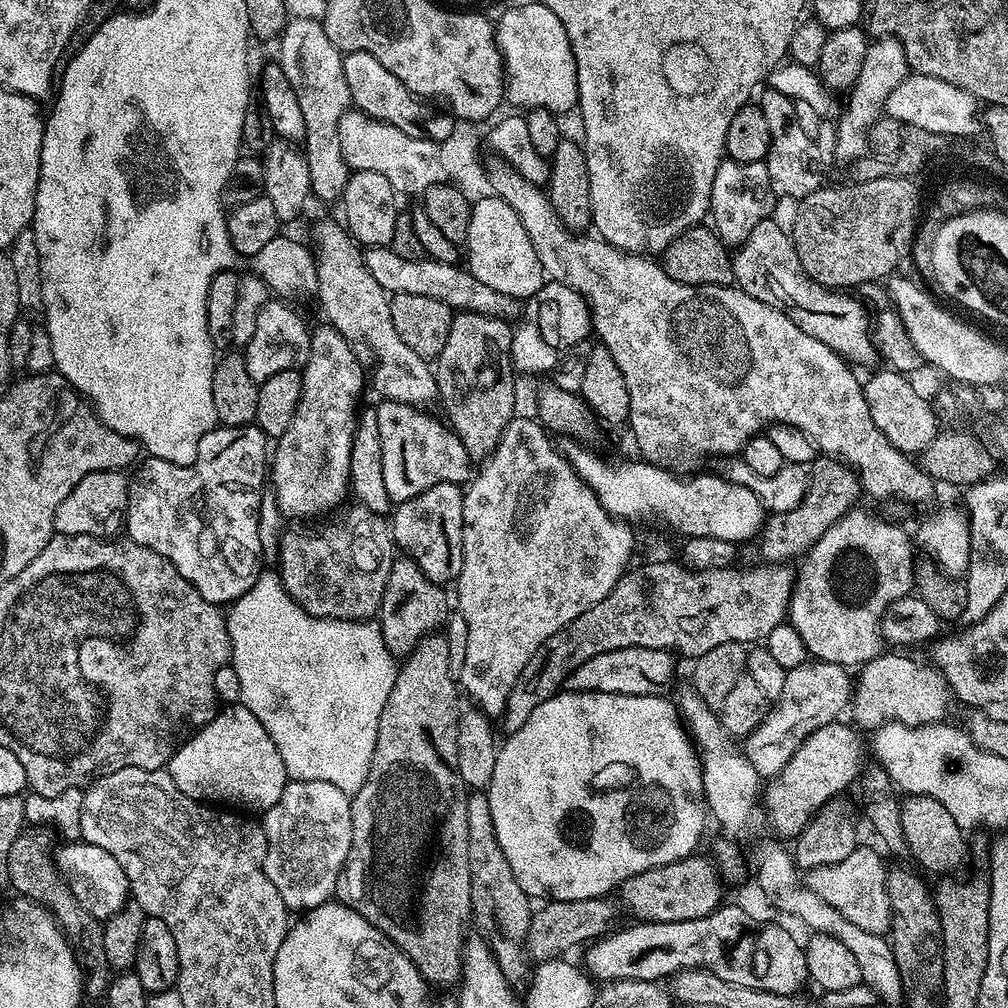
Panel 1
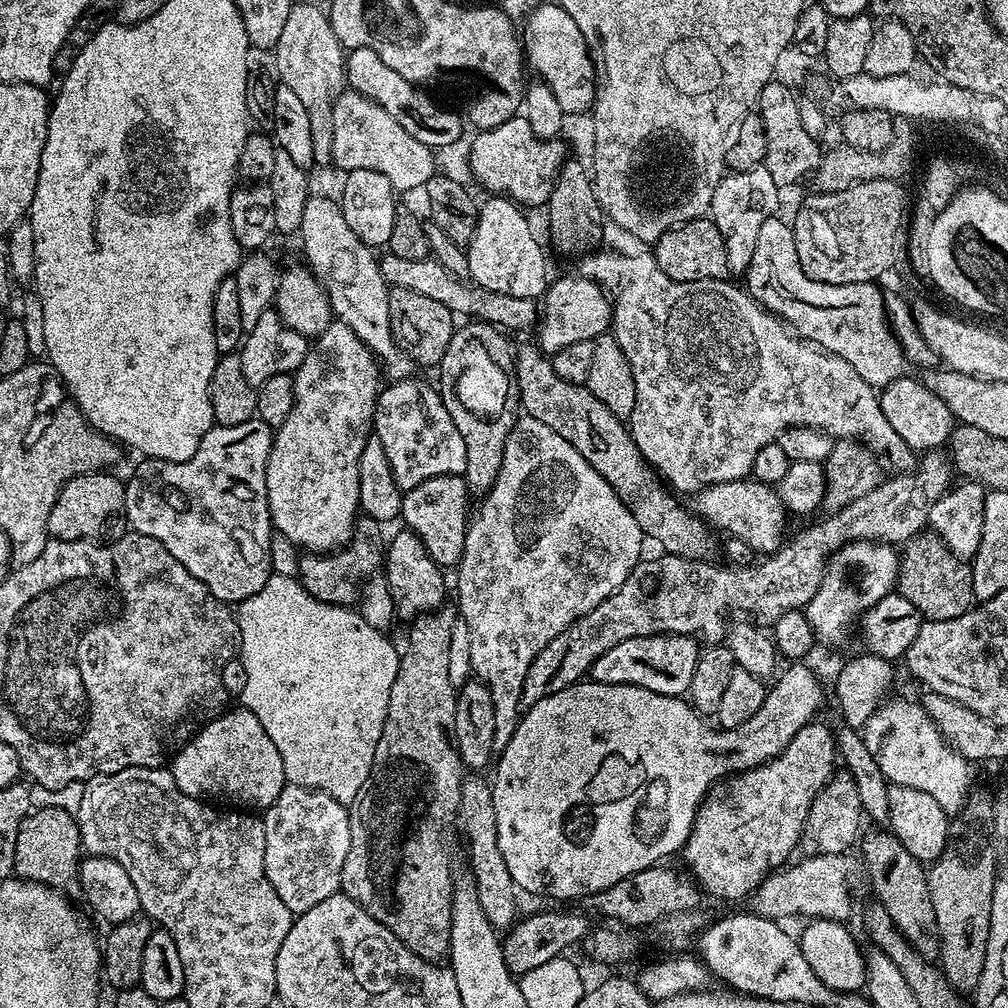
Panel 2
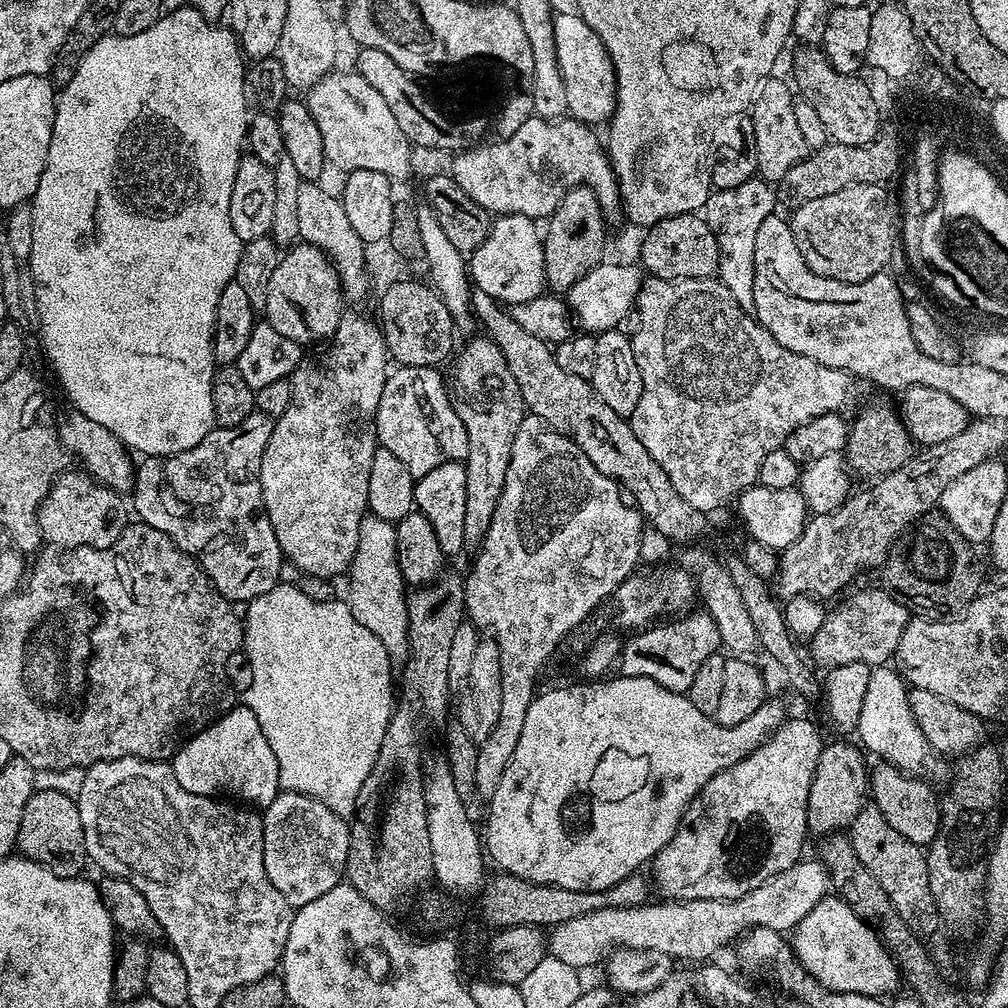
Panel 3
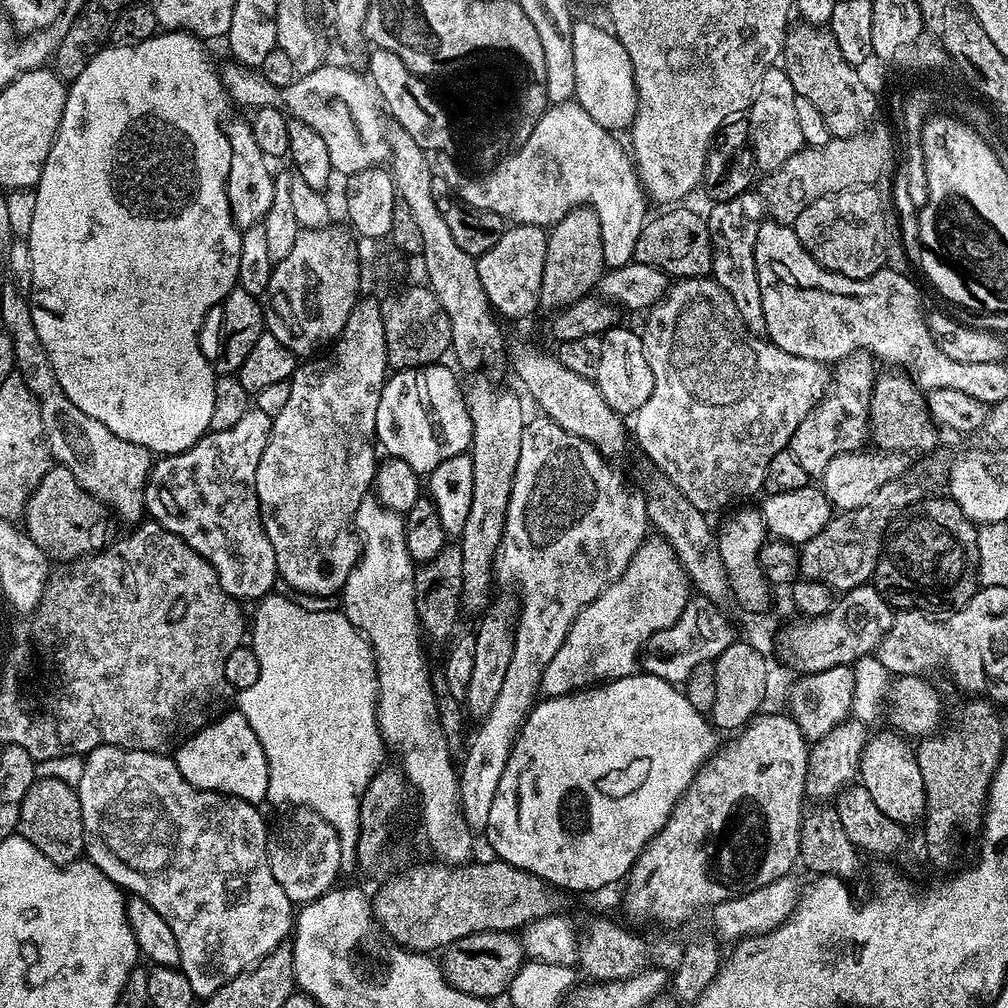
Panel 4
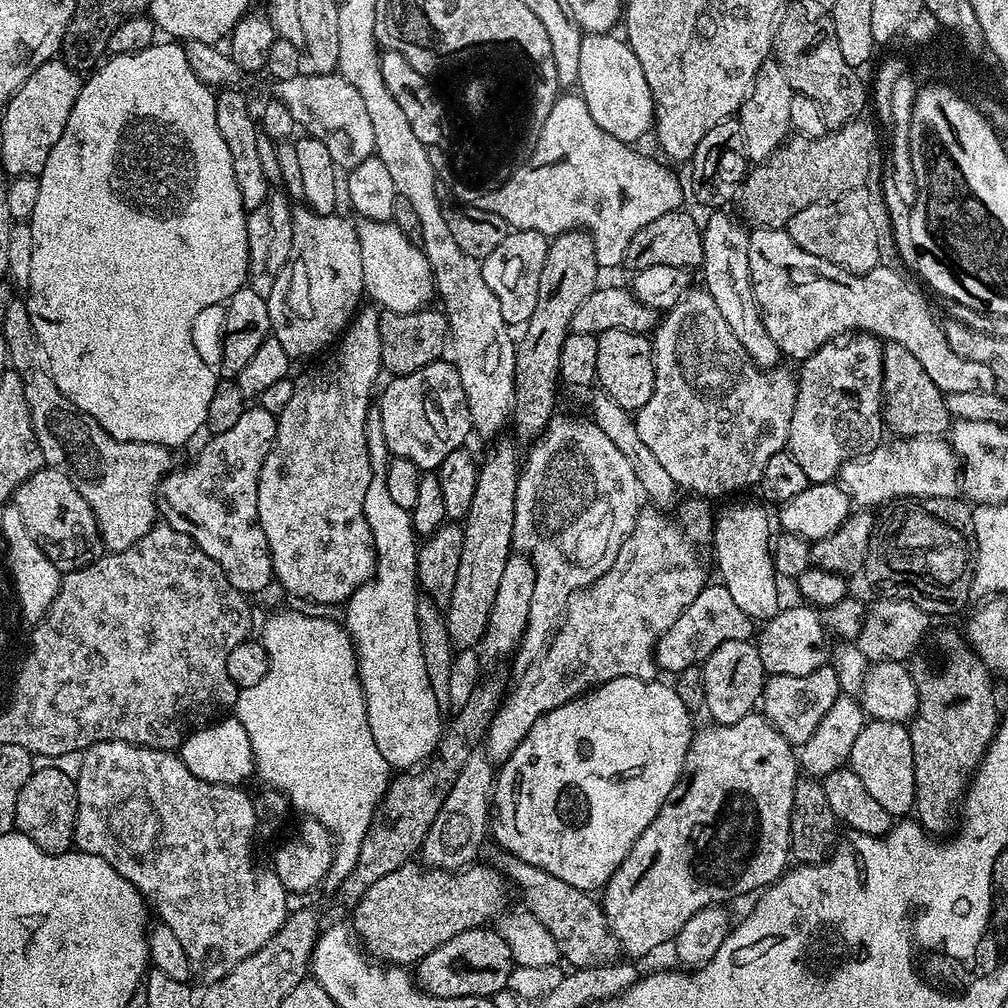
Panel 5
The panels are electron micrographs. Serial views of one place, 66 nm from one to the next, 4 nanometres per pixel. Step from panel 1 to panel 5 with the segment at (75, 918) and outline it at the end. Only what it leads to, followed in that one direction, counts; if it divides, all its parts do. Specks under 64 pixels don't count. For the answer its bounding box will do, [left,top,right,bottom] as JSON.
[15,766,78,852]

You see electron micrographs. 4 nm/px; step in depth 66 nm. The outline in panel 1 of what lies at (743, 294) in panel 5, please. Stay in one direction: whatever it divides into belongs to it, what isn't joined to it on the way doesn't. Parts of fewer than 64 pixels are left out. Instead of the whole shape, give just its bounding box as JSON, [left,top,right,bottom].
[710,158,778,246]

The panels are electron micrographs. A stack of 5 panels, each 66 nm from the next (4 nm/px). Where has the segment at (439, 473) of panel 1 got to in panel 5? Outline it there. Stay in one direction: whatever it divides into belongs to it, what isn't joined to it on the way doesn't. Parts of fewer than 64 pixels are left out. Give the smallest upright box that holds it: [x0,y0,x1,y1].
[378,358,473,470]

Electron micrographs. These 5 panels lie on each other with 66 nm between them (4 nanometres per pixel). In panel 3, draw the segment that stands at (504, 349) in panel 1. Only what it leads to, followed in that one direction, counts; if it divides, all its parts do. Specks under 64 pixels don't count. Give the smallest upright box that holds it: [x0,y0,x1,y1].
[447,335,526,546]

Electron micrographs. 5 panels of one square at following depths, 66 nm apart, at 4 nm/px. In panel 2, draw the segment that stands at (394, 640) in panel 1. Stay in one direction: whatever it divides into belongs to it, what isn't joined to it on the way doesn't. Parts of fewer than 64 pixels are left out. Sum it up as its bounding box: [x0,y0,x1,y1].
[382,530,445,622]

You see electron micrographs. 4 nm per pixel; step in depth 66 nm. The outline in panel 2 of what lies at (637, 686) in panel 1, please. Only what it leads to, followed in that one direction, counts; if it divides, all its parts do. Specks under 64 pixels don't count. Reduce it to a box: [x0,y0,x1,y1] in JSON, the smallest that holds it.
[590,636,701,697]

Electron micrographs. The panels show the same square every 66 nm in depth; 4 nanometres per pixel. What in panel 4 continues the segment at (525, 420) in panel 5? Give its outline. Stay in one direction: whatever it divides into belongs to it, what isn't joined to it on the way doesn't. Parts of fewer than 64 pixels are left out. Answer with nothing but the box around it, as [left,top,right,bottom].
[540,207,606,310]

